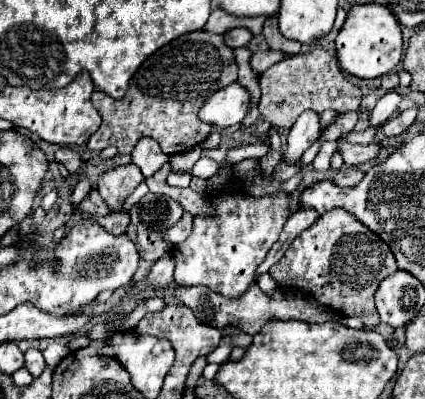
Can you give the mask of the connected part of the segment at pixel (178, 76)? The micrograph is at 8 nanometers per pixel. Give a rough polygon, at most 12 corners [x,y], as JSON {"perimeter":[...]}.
{"perimeter":[[197,30],[149,56],[125,98],[101,90],[87,148],[165,154],[201,144],[197,116],[237,82],[225,34]]}

